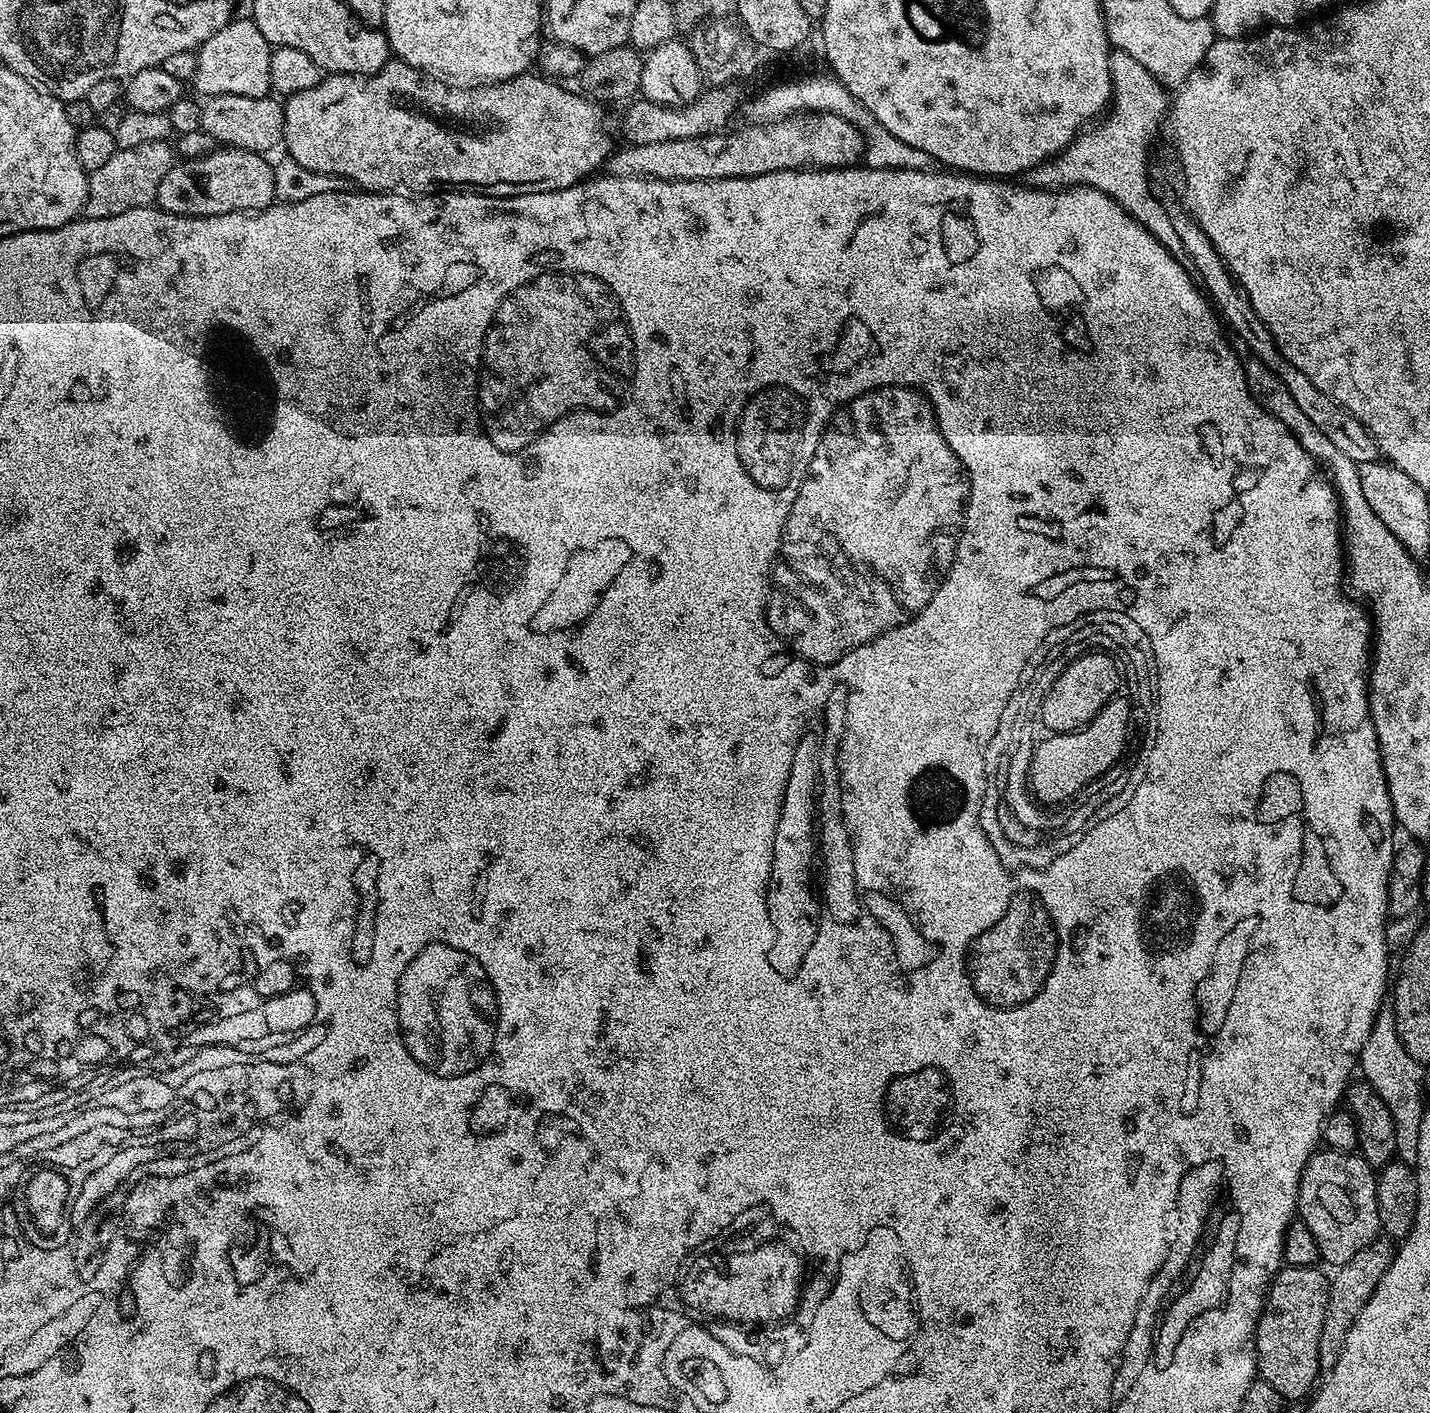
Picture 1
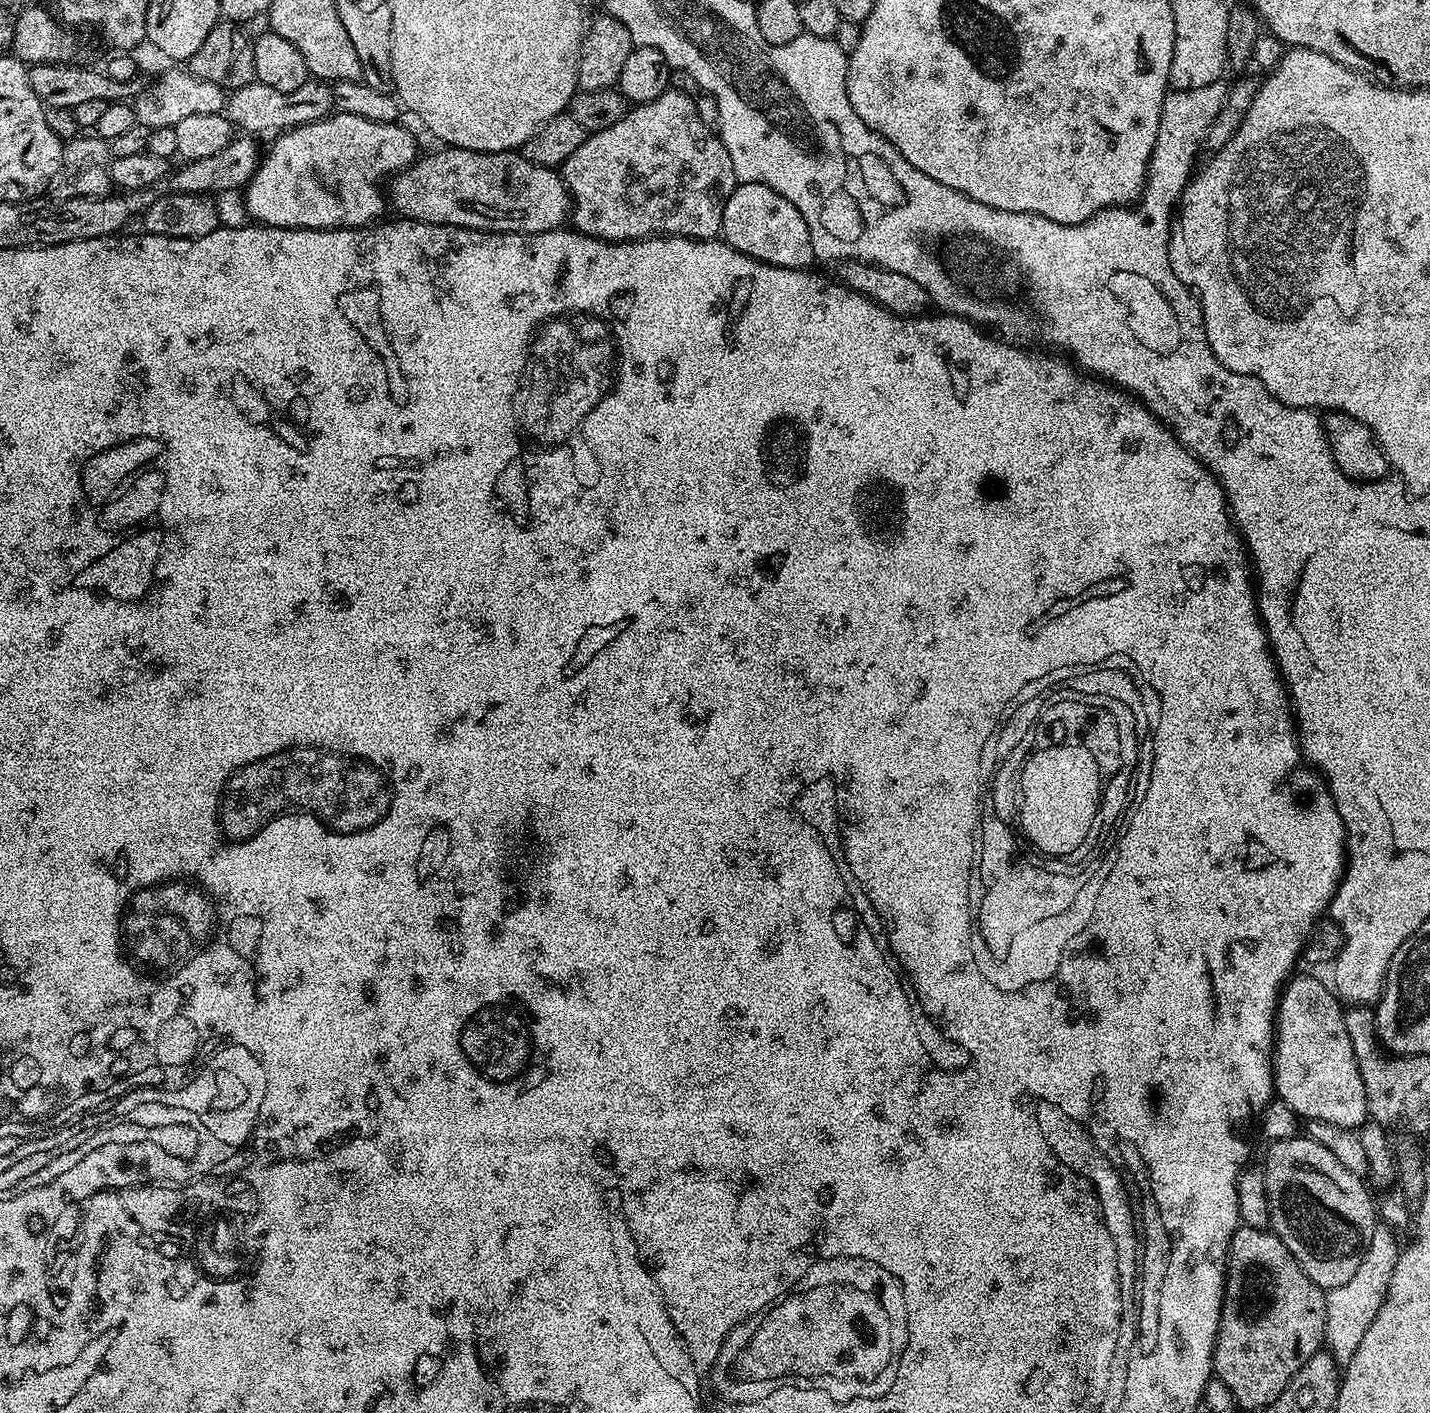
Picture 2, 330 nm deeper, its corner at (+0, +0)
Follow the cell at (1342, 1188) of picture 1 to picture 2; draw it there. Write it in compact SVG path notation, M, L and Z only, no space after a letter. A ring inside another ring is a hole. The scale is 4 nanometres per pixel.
M1298 1134L1289 1140L1274 1140L1267 1145L1262 1167L1266 1178L1266 1198L1270 1214L1270 1228L1284 1243L1286 1250L1302 1266L1302 1270L1325 1290L1342 1286L1354 1278L1354 1270L1366 1254L1374 1238L1378 1223L1378 1204L1372 1201L1369 1185L1361 1177L1350 1174L1326 1146L1314 1142L1306 1134Z

